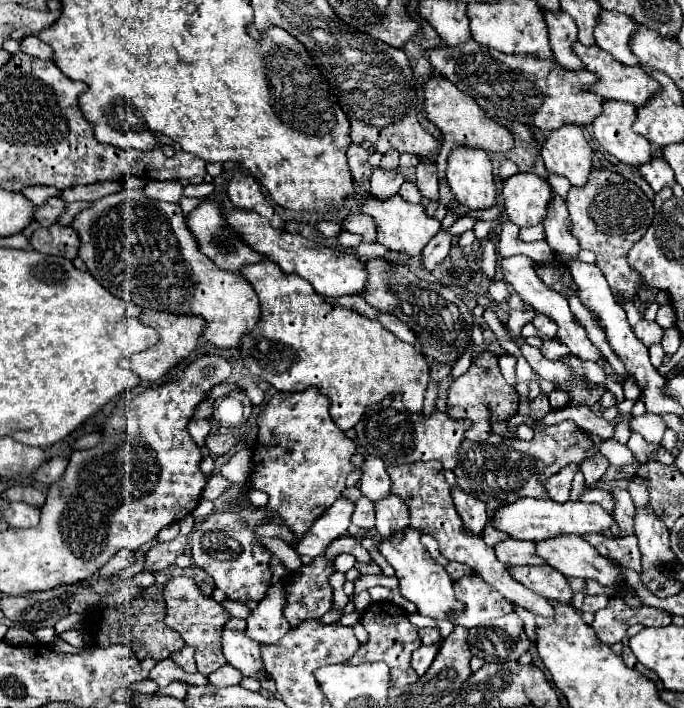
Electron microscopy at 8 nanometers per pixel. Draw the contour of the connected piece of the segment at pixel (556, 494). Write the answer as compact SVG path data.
M569 464L569 466L561 468L561 472L551 476L547 486L545 486L547 492L549 492L549 498L555 500L555 502L567 502L569 494L571 494L571 480L573 480L573 476L577 472L579 472L579 466L577 464Z

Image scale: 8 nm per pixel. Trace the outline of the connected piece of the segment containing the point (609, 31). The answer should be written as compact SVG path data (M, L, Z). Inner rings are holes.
M601 12L601 20L595 26L595 38L599 48L607 50L617 62L635 66L637 60L629 48L629 40L637 32L637 22L621 12Z

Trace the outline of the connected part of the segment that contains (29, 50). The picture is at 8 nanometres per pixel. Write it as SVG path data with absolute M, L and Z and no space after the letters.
M27 36L21 40L21 50L29 56L41 58L41 60L53 60L53 50L49 48L49 44L41 42L37 36Z

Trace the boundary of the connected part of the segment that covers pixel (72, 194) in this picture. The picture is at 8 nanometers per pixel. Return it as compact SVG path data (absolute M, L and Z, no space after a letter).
M97 182L93 186L75 186L71 190L63 190L61 198L67 202L75 200L99 200L103 196L109 196L113 192L119 192L121 184L119 182Z

